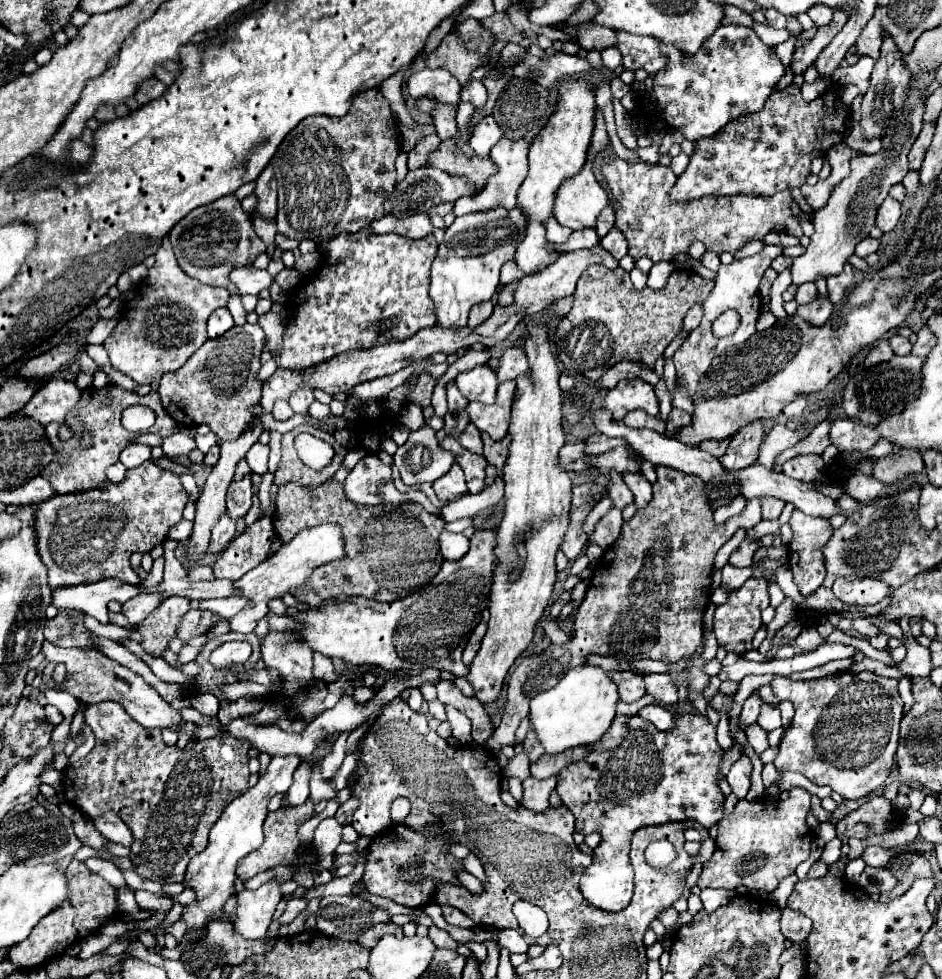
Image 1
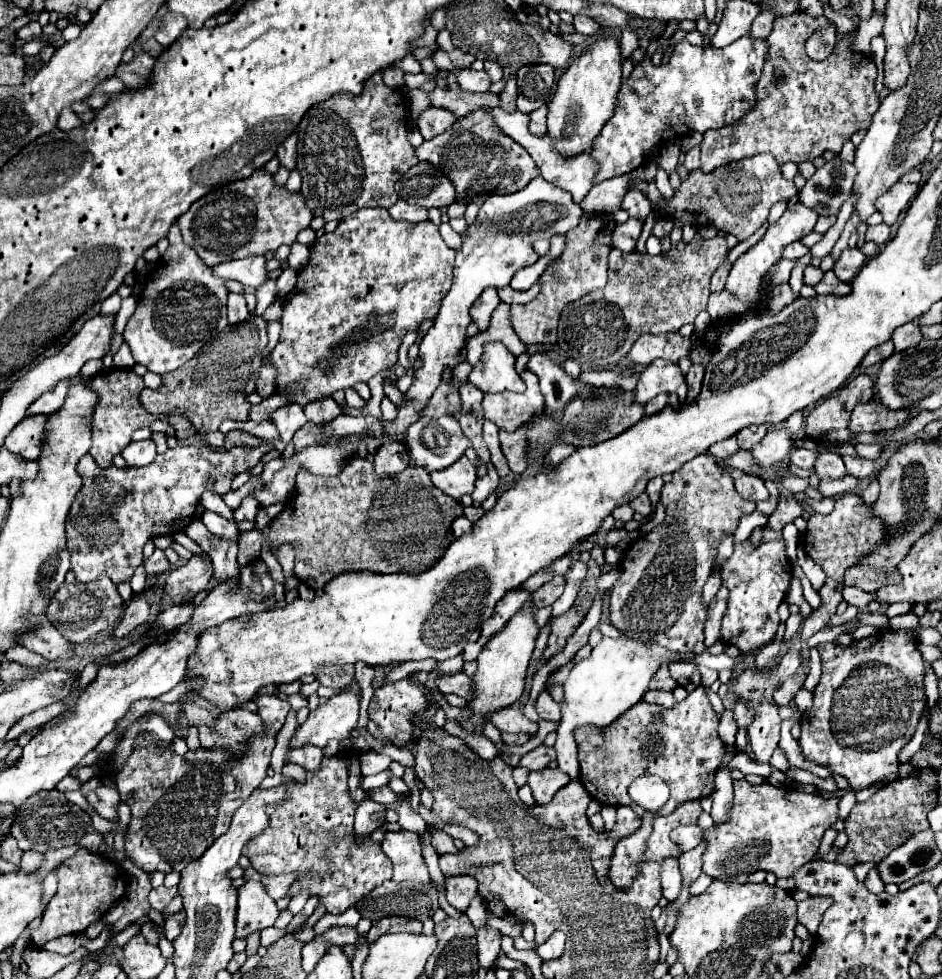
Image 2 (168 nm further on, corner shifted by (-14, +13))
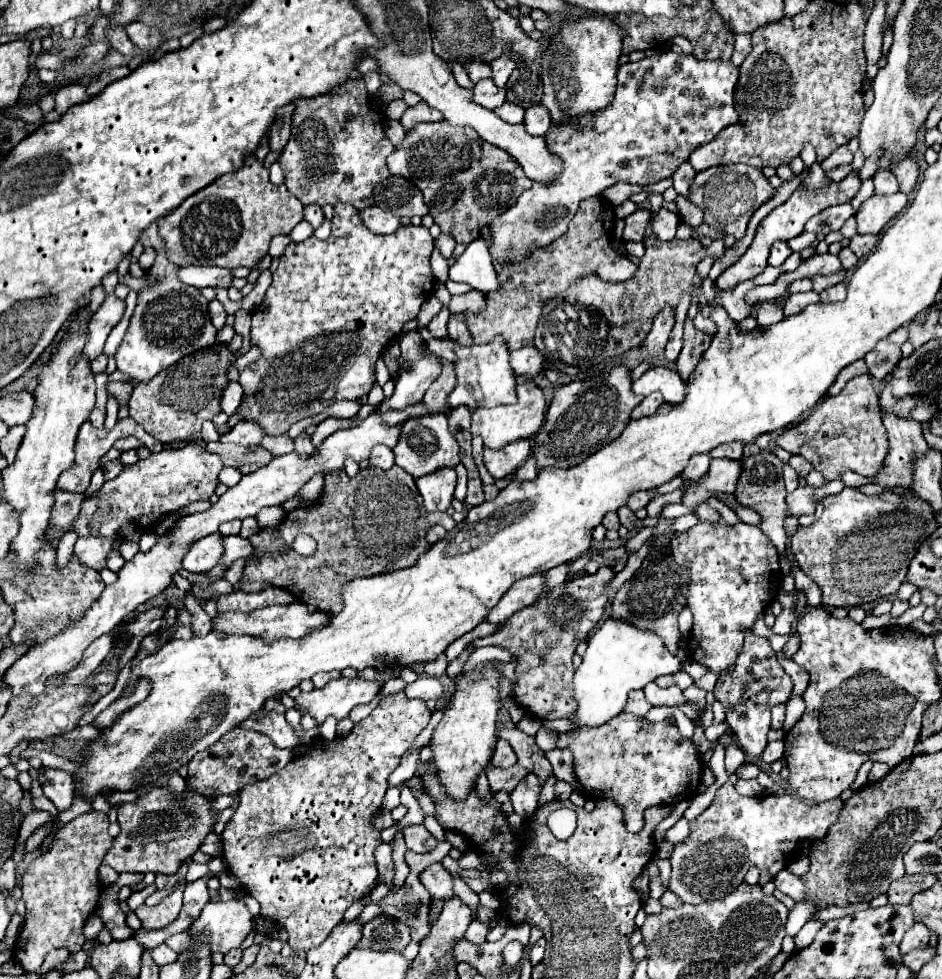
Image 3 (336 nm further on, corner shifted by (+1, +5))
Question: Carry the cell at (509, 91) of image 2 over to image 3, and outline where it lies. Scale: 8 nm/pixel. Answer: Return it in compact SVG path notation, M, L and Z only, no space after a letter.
M506 47L506 51L498 59L494 59L490 63L490 67L492 67L492 79L494 79L494 83L498 87L504 87L506 81L508 81L508 77L510 77L510 73L516 69L516 63L510 59L508 47Z

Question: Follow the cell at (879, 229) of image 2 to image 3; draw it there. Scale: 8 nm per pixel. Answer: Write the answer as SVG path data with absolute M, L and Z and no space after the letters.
M856 235L856 237L852 237L848 247L856 253L856 257L864 257L864 255L872 253L876 243L878 243L876 235Z

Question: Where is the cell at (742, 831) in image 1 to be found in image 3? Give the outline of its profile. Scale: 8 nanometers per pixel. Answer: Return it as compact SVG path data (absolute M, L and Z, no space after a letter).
M724 783L718 789L712 805L704 813L700 813L696 819L690 821L690 829L692 829L690 835L674 847L674 851L670 855L672 875L668 881L668 891L672 891L682 903L696 905L700 901L720 899L726 893L734 891L742 883L744 873L748 871L750 865L758 865L760 869L768 867L770 873L776 875L778 871L786 869L788 863L792 861L792 857L796 853L796 841L800 837L806 837L810 841L826 837L830 825L836 823L840 809L842 809L842 799L832 799L832 801L824 801L820 805L810 805L792 795L742 797L734 791L732 783Z

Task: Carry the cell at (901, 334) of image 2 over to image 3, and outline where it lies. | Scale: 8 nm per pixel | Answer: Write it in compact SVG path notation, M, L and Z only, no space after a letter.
M882 339L876 345L876 351L870 351L864 357L864 363L868 367L868 373L876 379L884 379L900 361L900 347L890 343L888 339Z

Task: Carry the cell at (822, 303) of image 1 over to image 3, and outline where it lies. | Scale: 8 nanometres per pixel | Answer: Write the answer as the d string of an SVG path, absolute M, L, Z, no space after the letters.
M838 283L826 291L820 293L820 299L824 303L830 303L830 301L844 301L846 299L846 283Z

